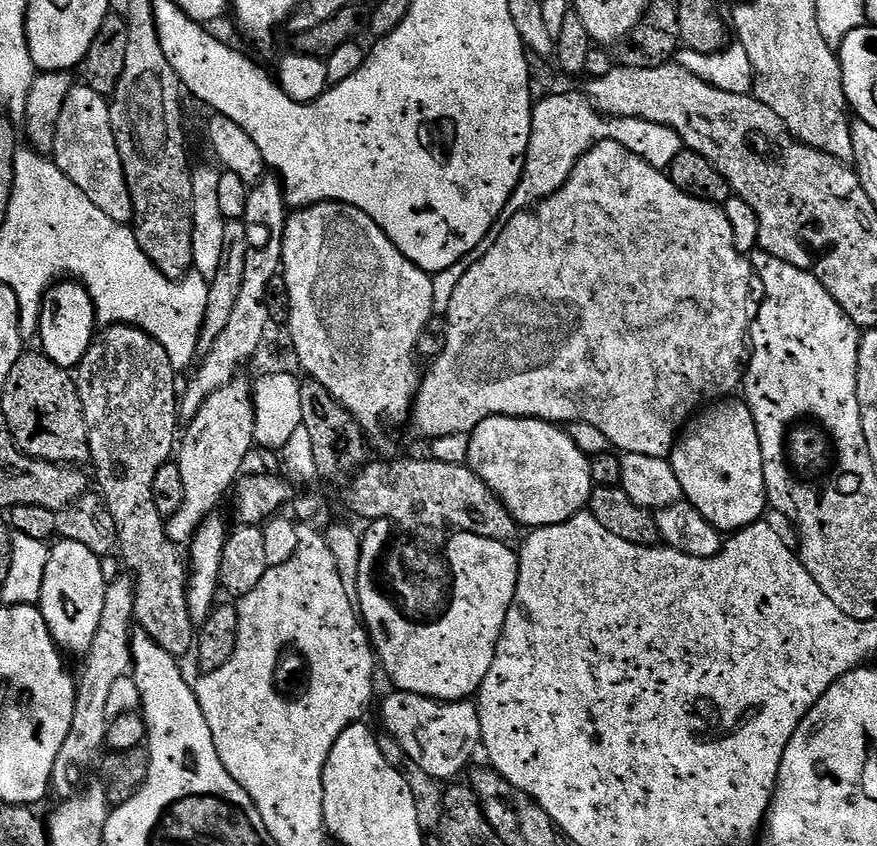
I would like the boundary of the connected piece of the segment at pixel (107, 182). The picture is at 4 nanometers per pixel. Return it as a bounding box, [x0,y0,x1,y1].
[50,86,132,225]

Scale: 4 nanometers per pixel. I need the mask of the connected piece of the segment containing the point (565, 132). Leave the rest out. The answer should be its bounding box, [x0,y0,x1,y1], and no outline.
[496,91,682,230]

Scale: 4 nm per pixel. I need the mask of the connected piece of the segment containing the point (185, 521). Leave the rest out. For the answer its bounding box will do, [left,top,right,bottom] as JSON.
[166,378,256,546]

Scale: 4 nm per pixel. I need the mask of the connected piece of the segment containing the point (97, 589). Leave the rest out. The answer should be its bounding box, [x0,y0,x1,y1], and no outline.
[38,538,108,658]

